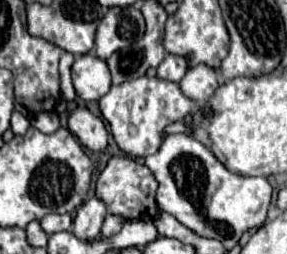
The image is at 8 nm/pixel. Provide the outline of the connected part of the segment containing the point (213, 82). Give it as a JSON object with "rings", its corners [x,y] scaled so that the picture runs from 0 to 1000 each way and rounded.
{"rings":[[[686,256],[659,272],[659,287],[638,303],[624,335],[659,390],[686,398],[693,413],[714,413],[763,343],[763,287],[742,264]]]}

